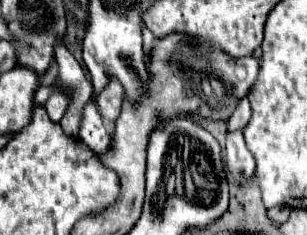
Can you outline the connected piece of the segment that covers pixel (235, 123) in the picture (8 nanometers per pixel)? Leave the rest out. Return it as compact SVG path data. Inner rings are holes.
M241 98L239 104L237 104L237 108L235 108L235 112L227 120L227 126L229 126L229 130L243 128L243 126L247 126L249 118L251 118L251 104L249 104L247 98Z

